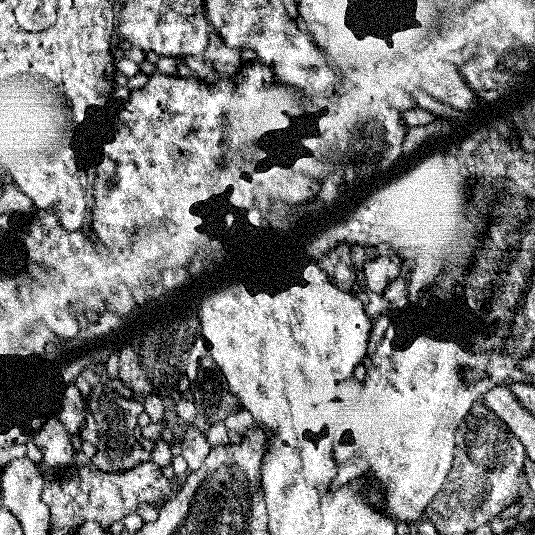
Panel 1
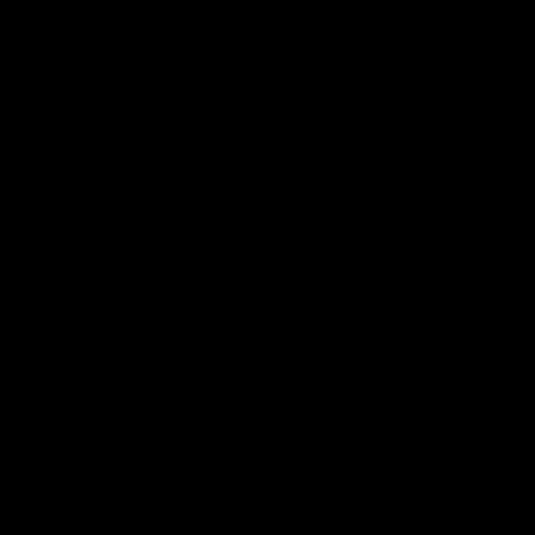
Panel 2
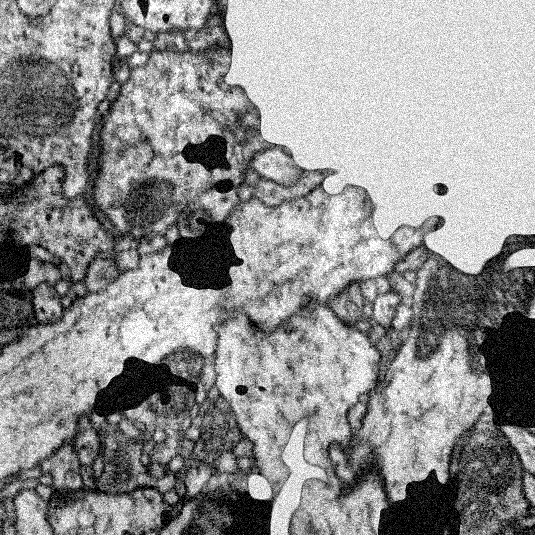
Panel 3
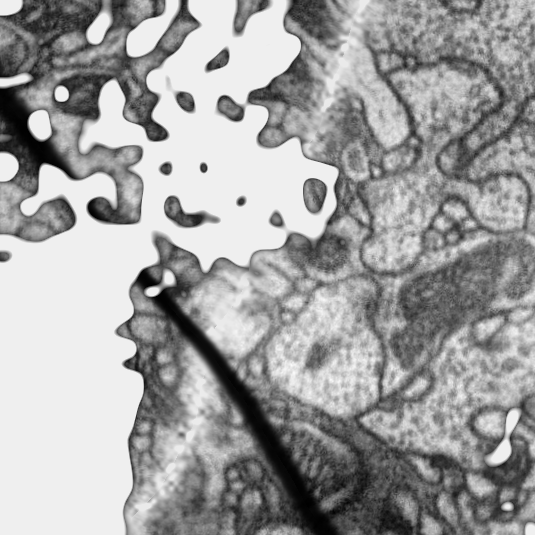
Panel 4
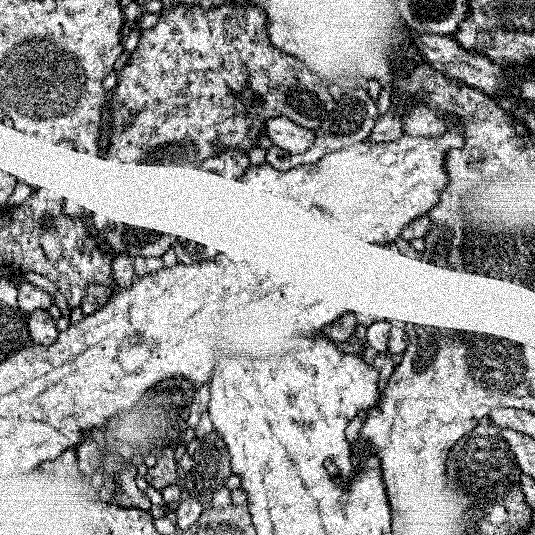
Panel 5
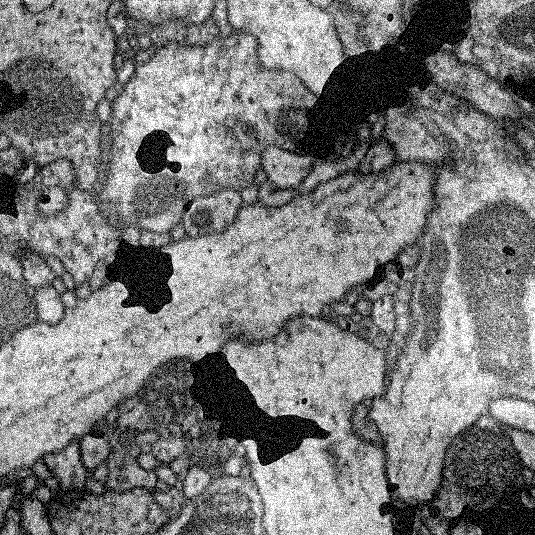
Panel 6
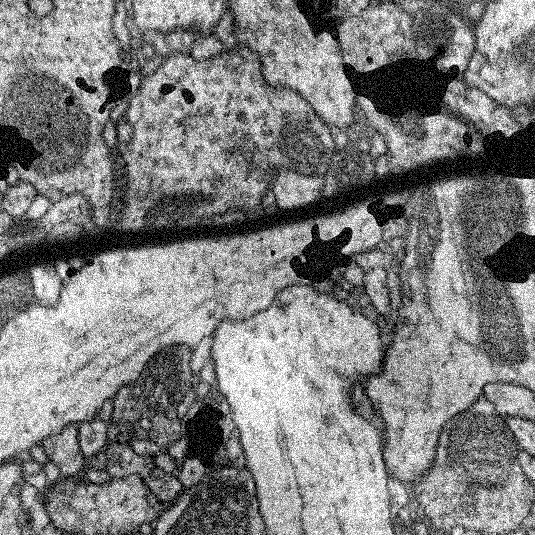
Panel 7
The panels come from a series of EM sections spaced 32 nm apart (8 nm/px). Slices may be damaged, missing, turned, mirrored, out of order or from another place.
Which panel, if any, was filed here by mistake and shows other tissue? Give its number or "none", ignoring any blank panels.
4

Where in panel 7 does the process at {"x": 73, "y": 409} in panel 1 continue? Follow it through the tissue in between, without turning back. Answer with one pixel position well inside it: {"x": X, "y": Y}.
{"x": 93, "y": 435}

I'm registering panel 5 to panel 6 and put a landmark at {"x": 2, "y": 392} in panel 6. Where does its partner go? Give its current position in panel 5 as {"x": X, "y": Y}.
{"x": 0, "y": 404}

